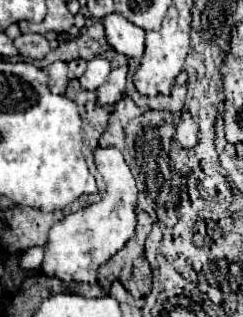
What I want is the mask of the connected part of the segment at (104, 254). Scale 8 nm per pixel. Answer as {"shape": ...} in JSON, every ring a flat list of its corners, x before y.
{"shape":[[96,147,94,161,98,173,104,175,106,195,102,197,102,201,92,203,74,213,68,213,62,221,54,223,48,233,48,243,44,247,46,255,44,255,42,271,62,281,94,283,98,267,106,263,116,251,120,251,126,245,126,241,134,235,134,227,136,227,134,207,136,207,138,189,122,153,114,147,110,149]]}

